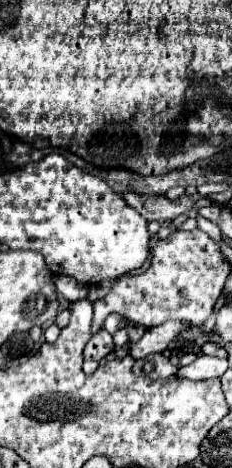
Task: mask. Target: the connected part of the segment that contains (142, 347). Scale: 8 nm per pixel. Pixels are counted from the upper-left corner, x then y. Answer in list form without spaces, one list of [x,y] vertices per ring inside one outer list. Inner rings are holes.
[[[166,321],[158,327],[150,327],[138,342],[131,342],[131,354],[136,352],[136,359],[142,359],[150,353],[162,353],[174,339],[188,331],[192,331],[190,323],[182,321]]]

